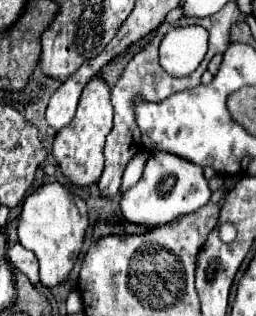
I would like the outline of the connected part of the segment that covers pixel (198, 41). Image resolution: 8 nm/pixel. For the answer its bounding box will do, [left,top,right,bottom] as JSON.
[159,26,208,77]

